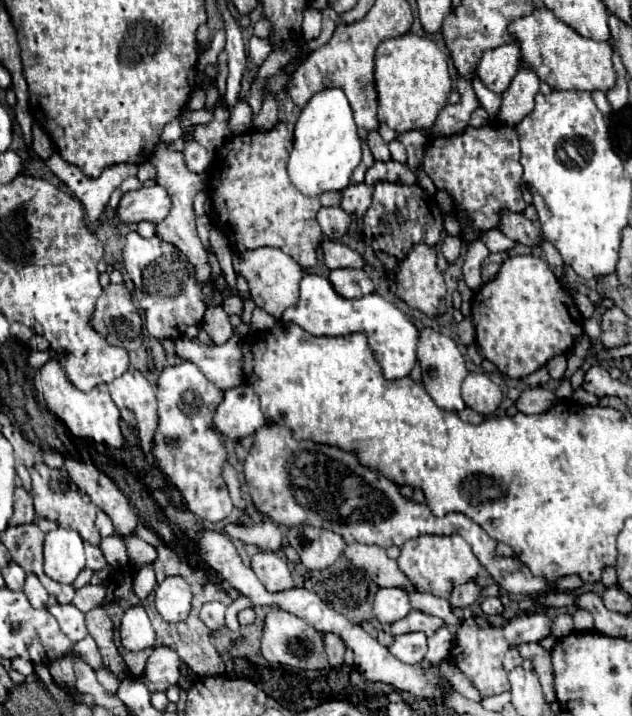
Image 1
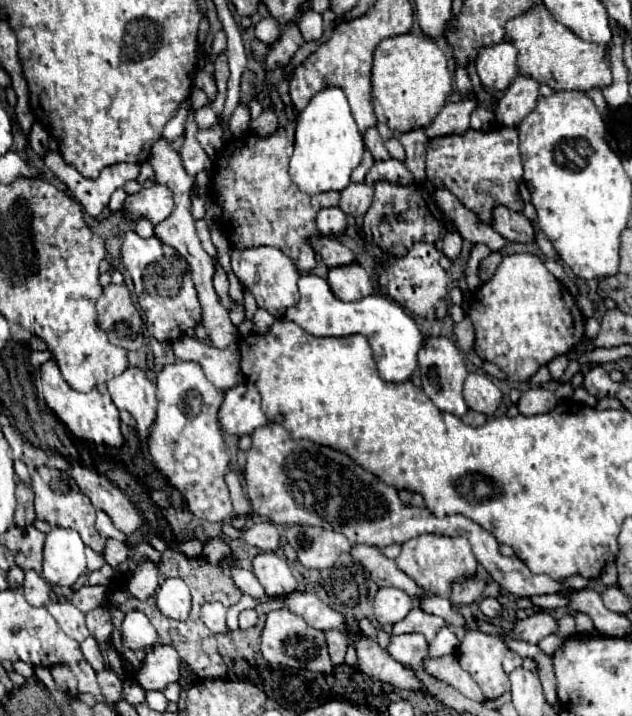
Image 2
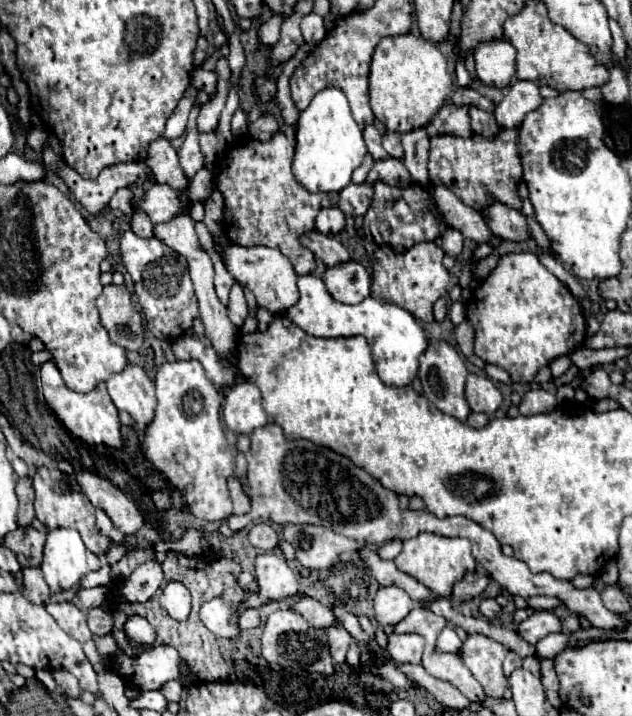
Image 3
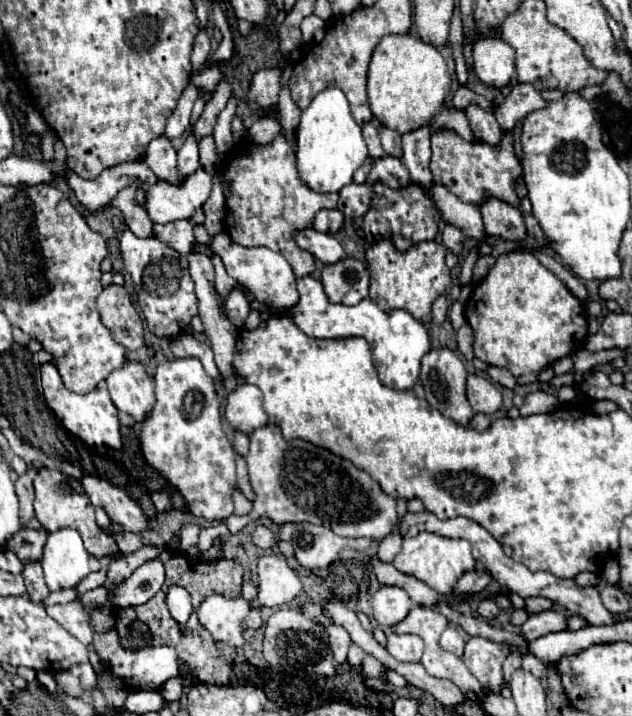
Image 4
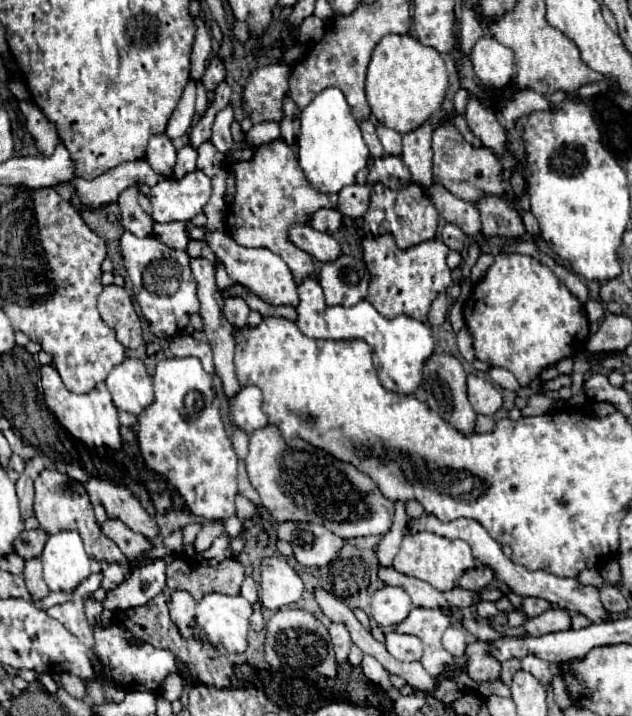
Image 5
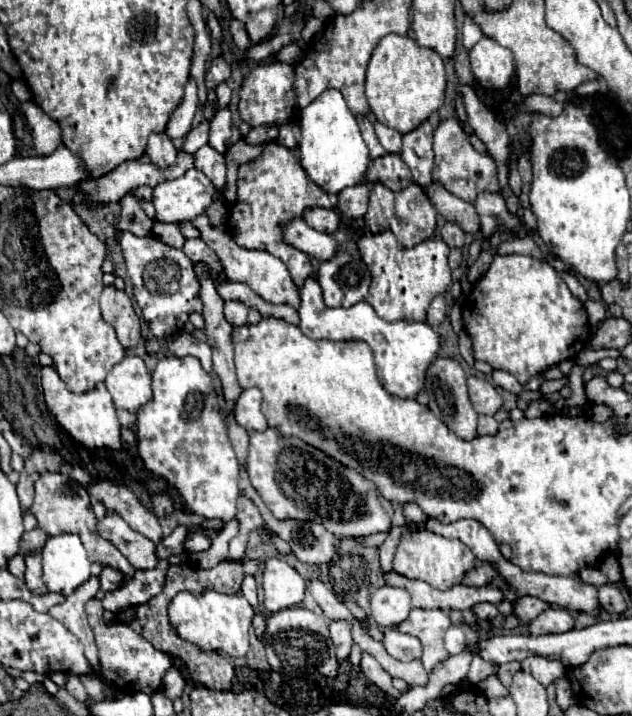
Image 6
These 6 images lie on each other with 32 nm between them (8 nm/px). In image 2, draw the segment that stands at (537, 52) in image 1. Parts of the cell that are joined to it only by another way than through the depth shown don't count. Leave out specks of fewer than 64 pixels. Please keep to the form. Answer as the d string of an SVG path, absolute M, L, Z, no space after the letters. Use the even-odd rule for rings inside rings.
M544 4L532 8L506 24L506 38L518 48L518 74L530 76L552 90L590 90L604 88L612 82L606 48L590 44L556 22Z

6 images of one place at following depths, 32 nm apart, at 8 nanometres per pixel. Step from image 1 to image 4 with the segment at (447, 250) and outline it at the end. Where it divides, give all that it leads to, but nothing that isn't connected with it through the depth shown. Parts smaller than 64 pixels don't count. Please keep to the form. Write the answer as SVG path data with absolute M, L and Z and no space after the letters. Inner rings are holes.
M446 224L446 228L442 230L442 244L454 252L454 254L460 254L462 252L462 242L464 242L464 234L452 226L452 224Z

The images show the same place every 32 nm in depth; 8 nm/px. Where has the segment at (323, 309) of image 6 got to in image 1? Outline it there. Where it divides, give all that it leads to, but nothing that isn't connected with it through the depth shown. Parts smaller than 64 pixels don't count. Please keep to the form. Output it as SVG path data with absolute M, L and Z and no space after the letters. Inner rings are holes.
M306 274L300 280L300 300L296 306L288 308L282 314L280 322L294 322L312 336L346 336L354 332L366 334L374 358L380 364L386 380L402 380L410 376L416 364L420 332L398 306L384 300L380 294L368 294L358 300L346 300L334 292L328 278L318 274Z

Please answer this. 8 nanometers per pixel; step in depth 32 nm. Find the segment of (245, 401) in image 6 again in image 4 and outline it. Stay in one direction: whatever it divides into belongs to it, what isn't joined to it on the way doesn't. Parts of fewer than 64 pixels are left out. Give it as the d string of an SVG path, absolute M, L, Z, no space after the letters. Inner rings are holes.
M240 384L232 394L228 394L226 418L234 430L246 434L268 424L266 412L262 410L262 392L252 384Z

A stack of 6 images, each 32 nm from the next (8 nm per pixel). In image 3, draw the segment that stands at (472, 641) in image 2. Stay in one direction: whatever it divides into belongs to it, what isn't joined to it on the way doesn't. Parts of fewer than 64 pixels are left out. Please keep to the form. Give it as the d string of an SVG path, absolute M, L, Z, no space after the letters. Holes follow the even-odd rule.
M472 634L464 640L462 662L472 676L482 684L486 696L502 696L508 688L508 680L502 672L502 660L506 648L486 636Z

